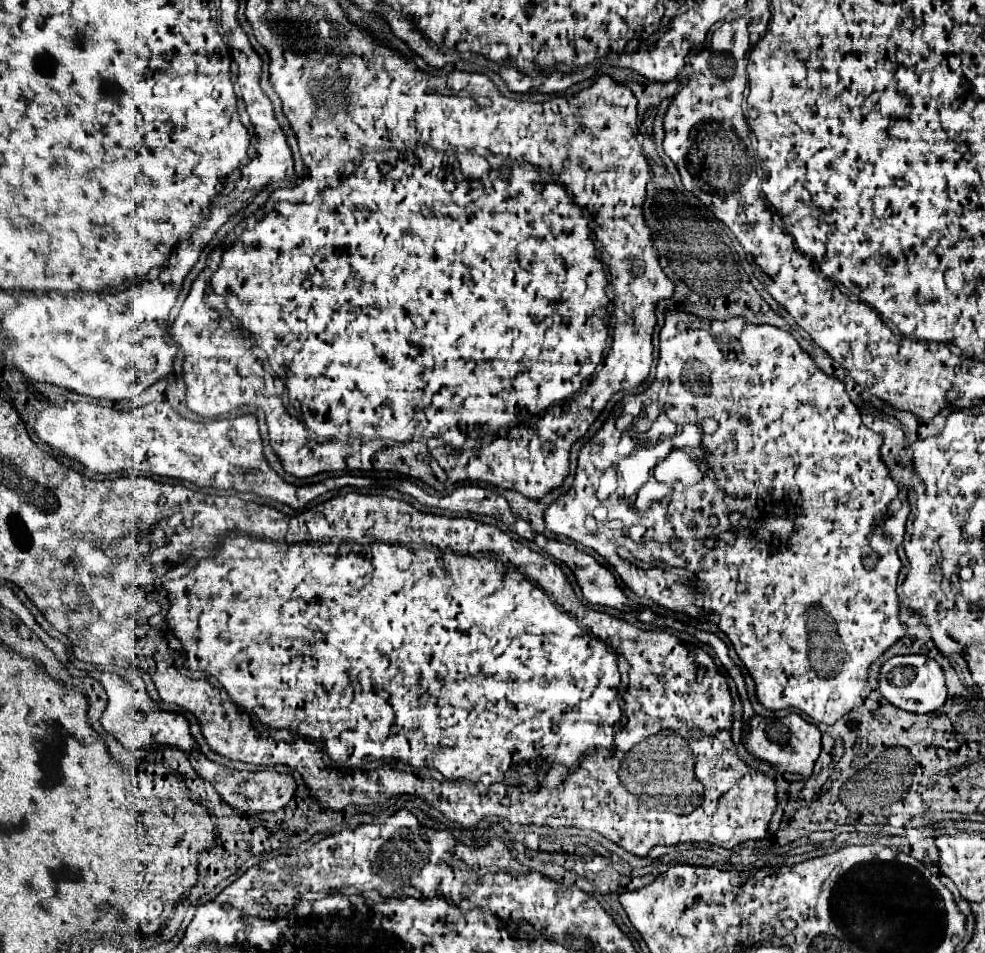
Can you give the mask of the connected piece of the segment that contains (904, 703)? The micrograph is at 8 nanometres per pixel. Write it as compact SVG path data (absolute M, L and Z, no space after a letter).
M901 655L889 659L881 669L879 687L889 703L909 713L935 713L947 701L947 685L943 669L935 659L927 655Z

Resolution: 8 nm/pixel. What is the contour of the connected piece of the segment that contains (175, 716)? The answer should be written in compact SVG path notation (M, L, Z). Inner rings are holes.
M99 673L97 677L109 697L107 709L103 711L101 717L101 725L103 729L113 735L119 743L123 743L129 749L139 749L139 747L149 747L149 745L175 745L185 749L187 753L191 753L193 749L193 737L189 728L189 722L181 713L171 713L171 711L163 711L155 701L151 701L151 697L147 697L147 713L135 703L135 689L131 683L127 683L123 677L119 677L117 673Z

